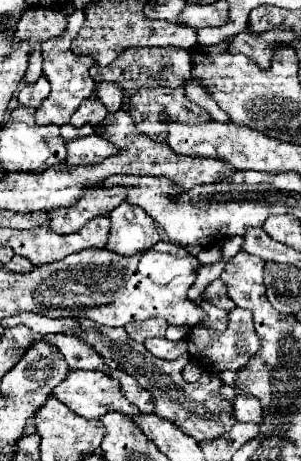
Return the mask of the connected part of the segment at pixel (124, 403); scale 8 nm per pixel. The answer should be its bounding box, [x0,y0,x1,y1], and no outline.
[52,371,138,419]

